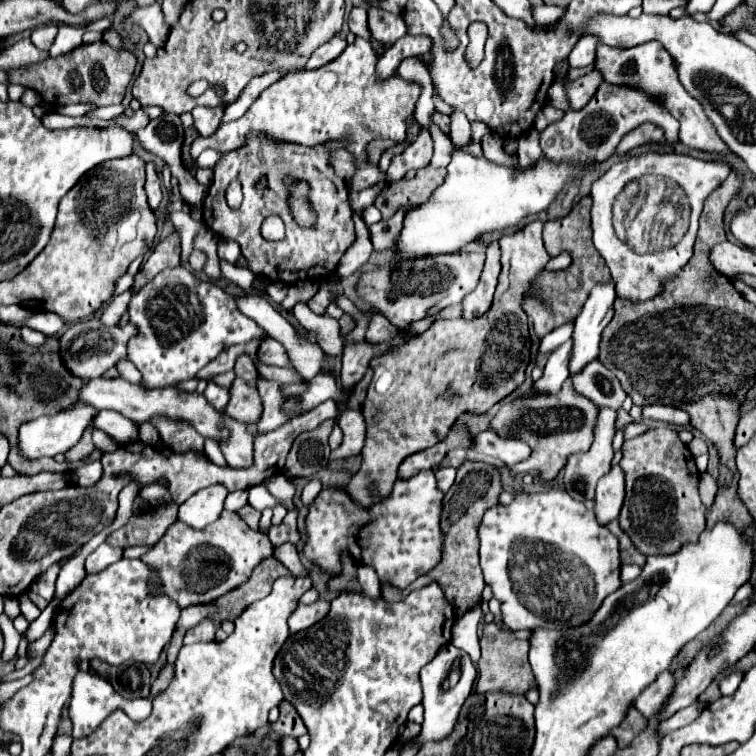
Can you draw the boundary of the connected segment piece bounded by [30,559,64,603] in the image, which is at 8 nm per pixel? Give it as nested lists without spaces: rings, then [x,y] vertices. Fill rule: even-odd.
[[[61,559],[58,563],[54,563],[50,566],[50,570],[40,575],[40,578],[38,578],[38,580],[34,580],[34,582],[32,582],[32,586],[30,586],[30,590],[38,592],[42,598],[46,598],[46,600],[48,600],[48,603],[52,600],[52,596],[54,596],[55,582],[61,567],[64,565],[64,563],[61,563],[63,560],[64,559]]]

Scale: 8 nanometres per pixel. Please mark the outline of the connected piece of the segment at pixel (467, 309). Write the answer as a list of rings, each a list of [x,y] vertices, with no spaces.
[[[492,242],[488,244],[484,272],[482,272],[482,278],[476,290],[470,292],[462,300],[462,318],[472,320],[488,312],[488,308],[492,306],[492,296],[494,296],[494,288],[498,282],[498,274],[500,274],[500,248],[498,248],[498,242]]]

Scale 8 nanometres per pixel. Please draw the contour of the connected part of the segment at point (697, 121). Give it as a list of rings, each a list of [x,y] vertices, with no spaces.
[[[650,40],[648,44],[632,46],[632,48],[608,48],[608,46],[598,46],[596,52],[596,62],[594,66],[604,74],[604,82],[610,84],[630,84],[632,88],[644,90],[644,92],[654,92],[660,96],[664,106],[672,112],[674,118],[680,120],[680,142],[702,152],[718,152],[718,154],[734,154],[730,148],[716,136],[716,128],[712,128],[712,120],[704,116],[704,106],[686,92],[686,88],[680,84],[678,74],[672,66],[672,56],[664,52],[662,44],[656,44],[656,40]]]

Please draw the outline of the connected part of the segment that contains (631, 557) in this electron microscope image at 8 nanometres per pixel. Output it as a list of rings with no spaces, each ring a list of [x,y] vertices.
[[[614,520],[612,524],[608,524],[608,530],[618,538],[620,542],[620,558],[622,558],[622,564],[636,564],[636,566],[644,566],[644,560],[646,556],[642,552],[636,550],[636,546],[632,544],[632,540],[622,532],[620,524]]]

